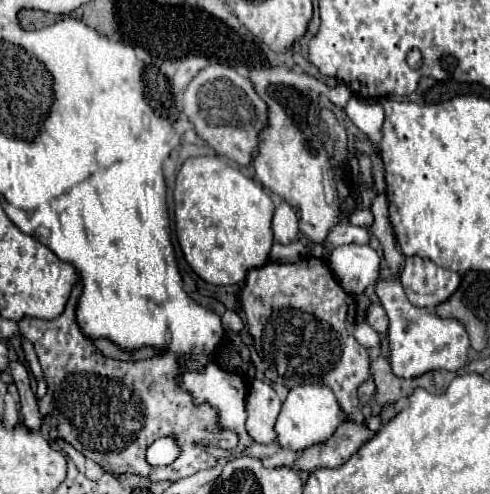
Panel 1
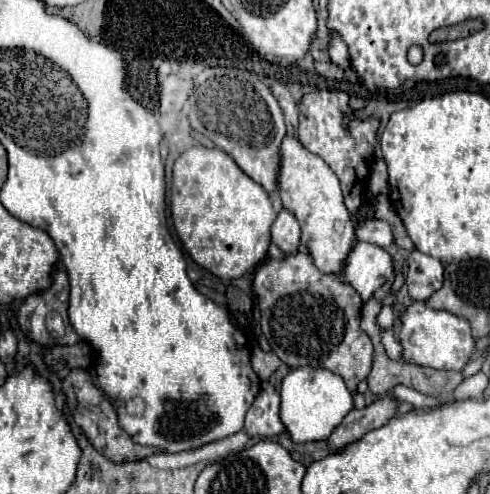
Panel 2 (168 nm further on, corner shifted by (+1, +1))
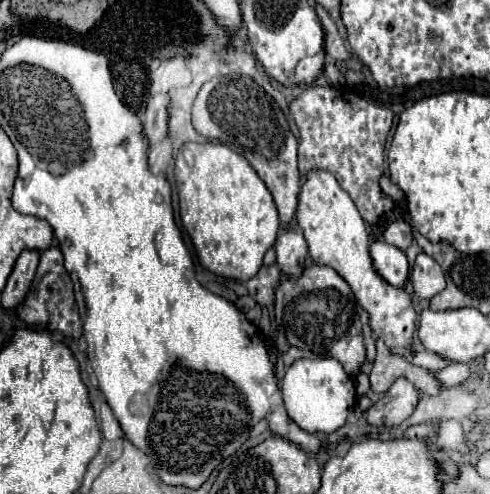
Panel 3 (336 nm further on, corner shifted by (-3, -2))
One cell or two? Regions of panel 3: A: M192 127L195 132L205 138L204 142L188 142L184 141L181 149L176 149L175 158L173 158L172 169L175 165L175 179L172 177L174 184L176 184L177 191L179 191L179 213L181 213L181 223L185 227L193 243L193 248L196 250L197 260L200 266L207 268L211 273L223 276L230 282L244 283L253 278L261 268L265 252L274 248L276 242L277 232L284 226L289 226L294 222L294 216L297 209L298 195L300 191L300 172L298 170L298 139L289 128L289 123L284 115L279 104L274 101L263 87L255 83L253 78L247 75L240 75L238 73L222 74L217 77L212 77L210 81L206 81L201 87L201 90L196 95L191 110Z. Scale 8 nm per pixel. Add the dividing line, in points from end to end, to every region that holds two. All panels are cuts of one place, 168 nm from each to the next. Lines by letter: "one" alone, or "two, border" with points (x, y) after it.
A: two, border (205, 141), (215, 140), (227, 144), (246, 160), (270, 192), (278, 219), (283, 226)

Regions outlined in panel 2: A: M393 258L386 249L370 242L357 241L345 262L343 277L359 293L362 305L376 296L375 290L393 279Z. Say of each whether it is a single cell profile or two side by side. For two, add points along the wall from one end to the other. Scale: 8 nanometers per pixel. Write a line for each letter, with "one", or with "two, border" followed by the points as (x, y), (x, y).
A: one

